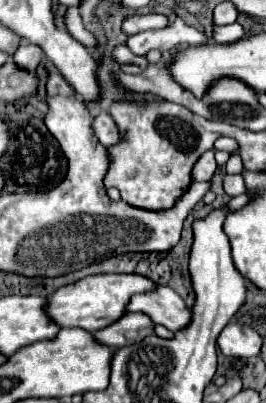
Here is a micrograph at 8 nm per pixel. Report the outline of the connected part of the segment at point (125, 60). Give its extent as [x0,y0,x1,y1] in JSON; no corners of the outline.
[111,44,147,66]

